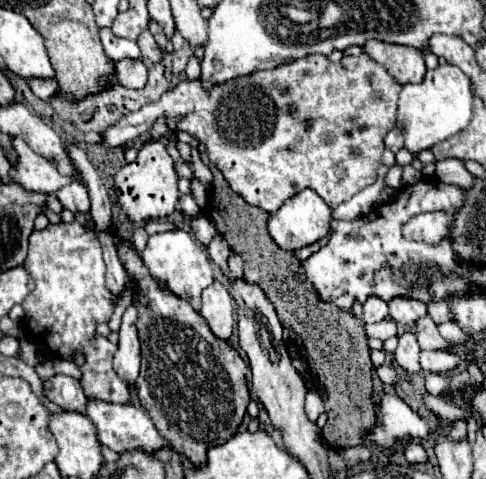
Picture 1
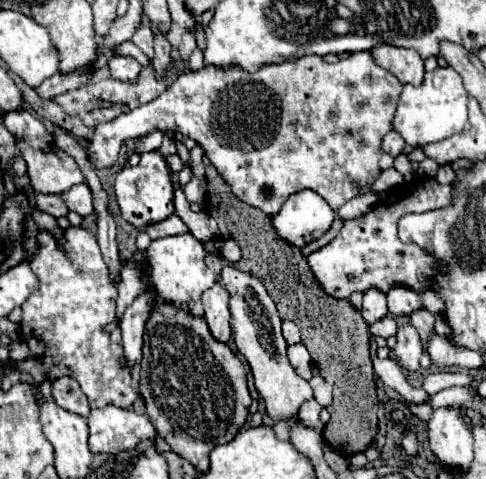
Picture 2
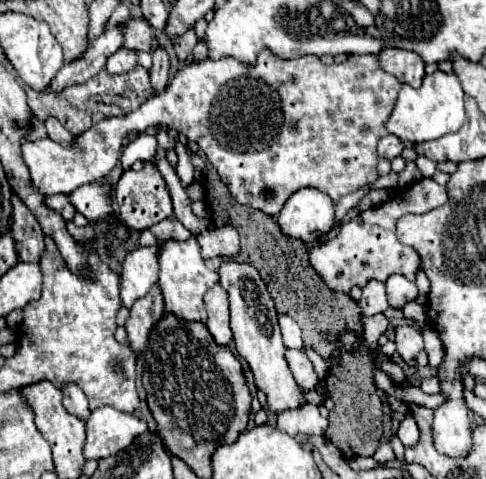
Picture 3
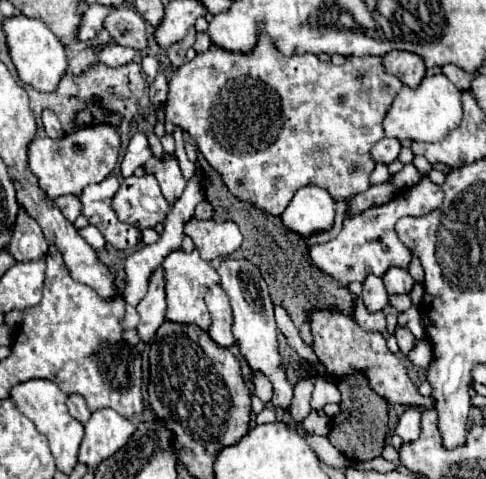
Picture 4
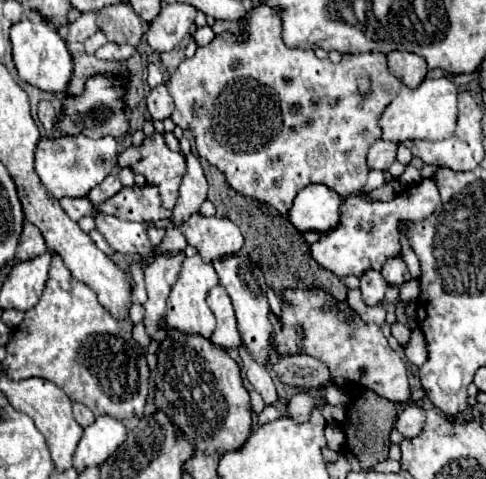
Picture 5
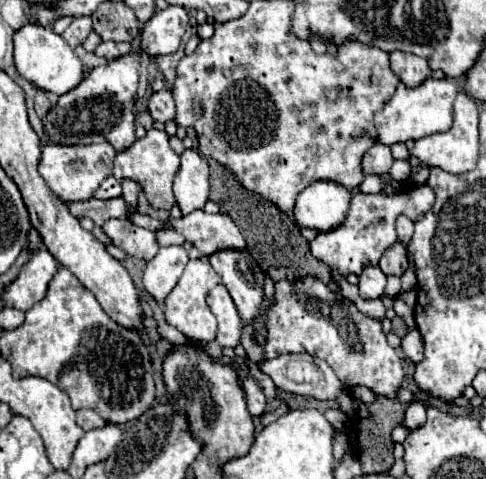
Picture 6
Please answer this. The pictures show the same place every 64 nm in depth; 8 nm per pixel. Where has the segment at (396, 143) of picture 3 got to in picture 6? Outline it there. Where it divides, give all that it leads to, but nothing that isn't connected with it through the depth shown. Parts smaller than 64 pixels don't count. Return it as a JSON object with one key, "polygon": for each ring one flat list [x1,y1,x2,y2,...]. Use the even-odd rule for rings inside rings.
{"polygon":[[376,142,376,144,364,154,362,168,364,168,366,174,378,174,378,176,382,176,382,174,388,174,392,162,394,162,394,158,392,158,390,146]]}

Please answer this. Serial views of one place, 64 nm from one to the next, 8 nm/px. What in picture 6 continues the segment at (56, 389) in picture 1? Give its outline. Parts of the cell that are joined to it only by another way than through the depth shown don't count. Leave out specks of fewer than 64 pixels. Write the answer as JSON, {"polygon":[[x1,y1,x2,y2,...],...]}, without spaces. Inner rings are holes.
{"polygon":[[82,408,82,410,76,410,76,422,82,430,92,430,92,428,100,428,104,426,104,420,90,408]]}

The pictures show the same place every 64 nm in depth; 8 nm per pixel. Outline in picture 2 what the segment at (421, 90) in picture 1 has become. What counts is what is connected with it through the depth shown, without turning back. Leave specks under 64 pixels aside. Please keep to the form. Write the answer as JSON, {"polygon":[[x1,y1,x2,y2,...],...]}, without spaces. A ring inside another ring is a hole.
{"polygon":[[446,66,436,68,434,72,424,74,424,82,420,86,404,84,400,94,398,110,394,116,394,130,406,140,412,148,422,148,432,142,440,142,464,128,468,122,468,92,460,74]]}

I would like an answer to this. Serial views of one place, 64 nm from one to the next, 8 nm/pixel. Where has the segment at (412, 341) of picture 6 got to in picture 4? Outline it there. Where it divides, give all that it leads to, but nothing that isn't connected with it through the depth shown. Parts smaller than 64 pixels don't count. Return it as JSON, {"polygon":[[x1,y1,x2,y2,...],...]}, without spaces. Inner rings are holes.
{"polygon":[[418,340,418,344,414,346,414,350,408,354,408,360,412,364,416,364,416,366,426,368,432,362,432,348,424,340]]}

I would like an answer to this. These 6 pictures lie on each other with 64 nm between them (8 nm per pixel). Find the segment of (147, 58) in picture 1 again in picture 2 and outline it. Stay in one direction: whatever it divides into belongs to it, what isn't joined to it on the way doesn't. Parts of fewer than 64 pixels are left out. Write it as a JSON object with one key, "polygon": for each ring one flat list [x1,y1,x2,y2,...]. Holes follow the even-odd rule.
{"polygon":[[142,26,142,28,138,28,138,32,134,34,134,38,132,38,132,42,148,56,148,58,152,58,154,56,154,50,152,50,152,40,154,40,154,34,152,34,152,30,150,30,150,26]]}

